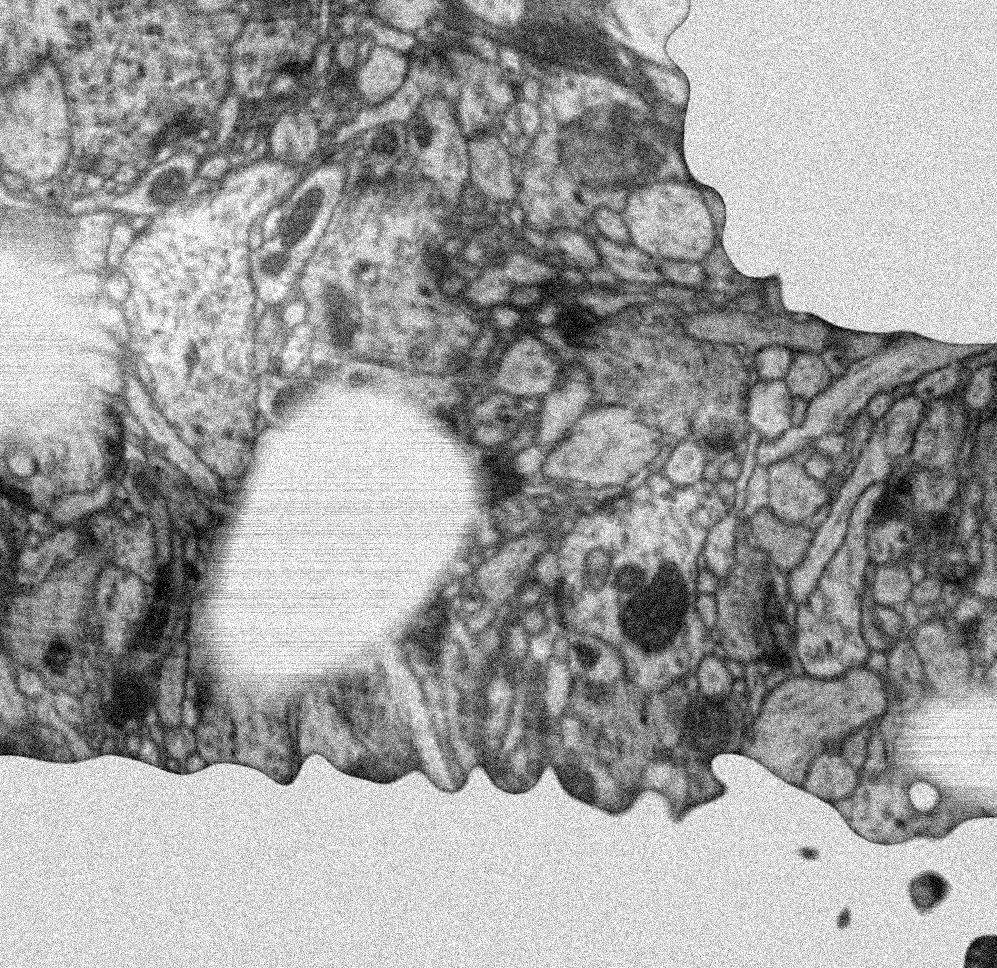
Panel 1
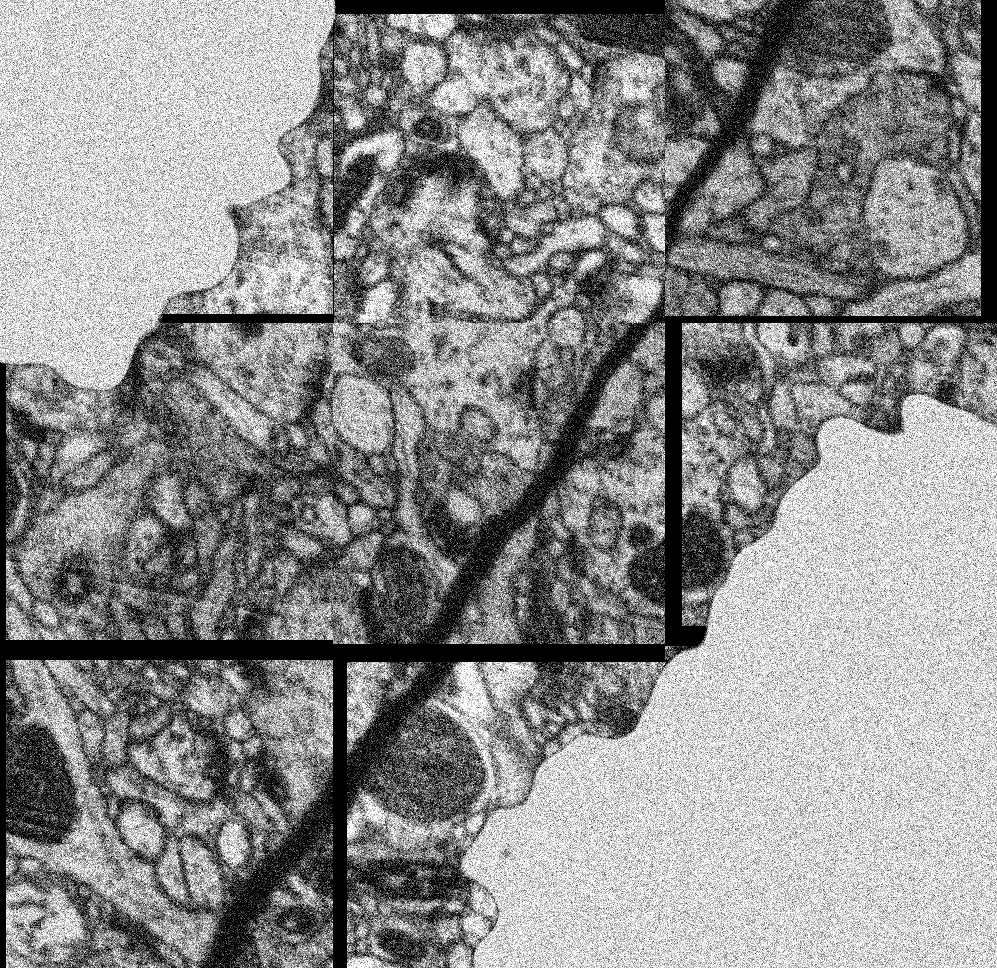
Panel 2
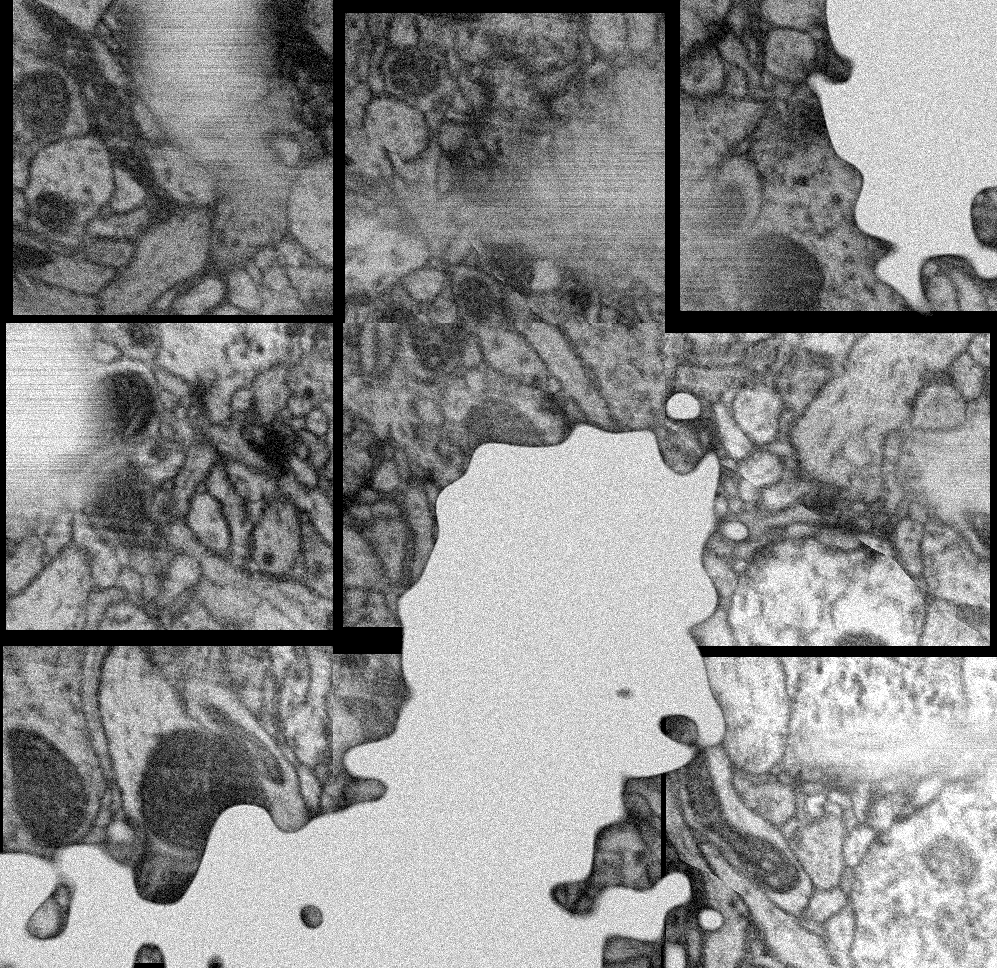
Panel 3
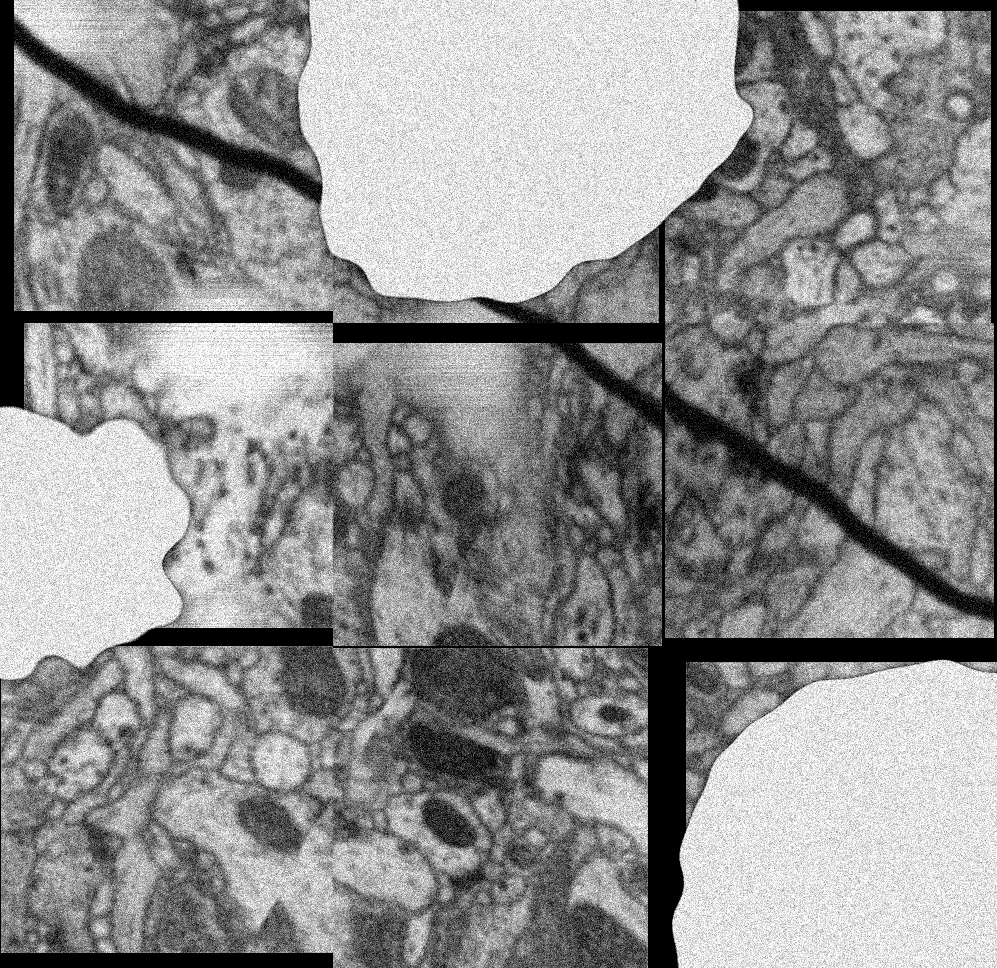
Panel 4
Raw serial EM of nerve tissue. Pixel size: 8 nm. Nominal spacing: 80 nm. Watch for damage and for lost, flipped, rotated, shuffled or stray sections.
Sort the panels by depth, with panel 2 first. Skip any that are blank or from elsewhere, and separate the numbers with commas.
2, 1, 3, 4

